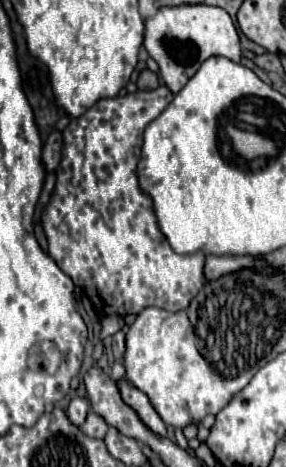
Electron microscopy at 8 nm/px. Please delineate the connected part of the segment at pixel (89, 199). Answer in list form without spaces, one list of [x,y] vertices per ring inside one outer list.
[[[162,83],[152,91],[136,91],[124,97],[100,99],[84,115],[72,119],[64,129],[62,161],[56,169],[54,195],[42,215],[42,227],[48,239],[48,253],[56,265],[74,281],[76,287],[96,305],[98,313],[138,315],[146,307],[162,307],[168,311],[186,309],[190,299],[204,285],[204,253],[178,255],[170,249],[166,237],[158,229],[150,195],[142,193],[136,165],[142,151],[142,133],[166,105],[172,101],[170,89]]]

